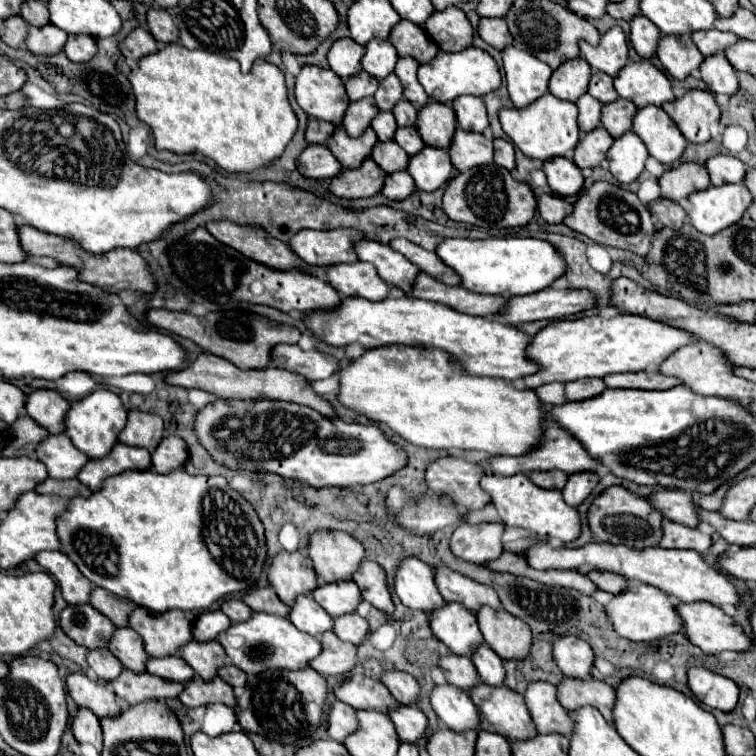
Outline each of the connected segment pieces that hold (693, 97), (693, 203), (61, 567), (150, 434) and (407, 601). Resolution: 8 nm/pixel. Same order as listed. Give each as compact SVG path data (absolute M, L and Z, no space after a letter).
M688 90L682 98L662 104L664 112L678 124L688 142L708 142L710 124L720 118L714 94L708 90Z
M744 184L710 186L688 196L688 218L702 234L716 234L736 224L744 210L752 204L752 196Z
M40 552L40 556L36 556L36 562L56 580L62 598L68 604L86 604L90 600L94 584L78 572L76 564L72 564L64 552Z
M128 410L128 422L124 430L118 434L118 440L128 446L140 446L146 450L154 450L164 434L164 422L158 414Z
M414 556L400 560L394 574L394 592L404 606L428 614L444 604L444 598L436 588L432 568Z

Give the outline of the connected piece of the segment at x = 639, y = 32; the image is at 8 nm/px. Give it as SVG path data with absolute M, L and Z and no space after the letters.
M636 14L630 20L630 42L642 58L654 56L658 40L660 40L660 32L656 32L656 28L652 28L652 24L644 20L644 16Z

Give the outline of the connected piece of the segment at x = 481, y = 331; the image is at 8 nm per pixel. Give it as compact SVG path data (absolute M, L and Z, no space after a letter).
M408 296L386 298L382 302L370 302L364 298L344 298L336 310L312 312L302 320L314 332L314 336L332 346L360 342L368 348L390 344L440 348L456 356L456 360L464 364L464 370L474 376L494 376L510 382L538 372L538 364L534 364L526 354L526 348L532 340L526 332L518 330L516 326L506 326L496 318L480 318L456 312L454 308L448 308L446 304L438 302Z

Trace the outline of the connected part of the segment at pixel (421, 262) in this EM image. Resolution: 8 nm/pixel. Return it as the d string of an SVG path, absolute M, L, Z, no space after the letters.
M404 238L392 240L390 246L394 250L398 250L400 254L404 254L410 262L414 262L422 272L434 276L436 280L440 280L448 286L460 284L460 276L456 276L456 272L452 272L452 268L448 268L434 252L428 252L428 250L420 248L418 244L412 244L410 240L404 240Z

